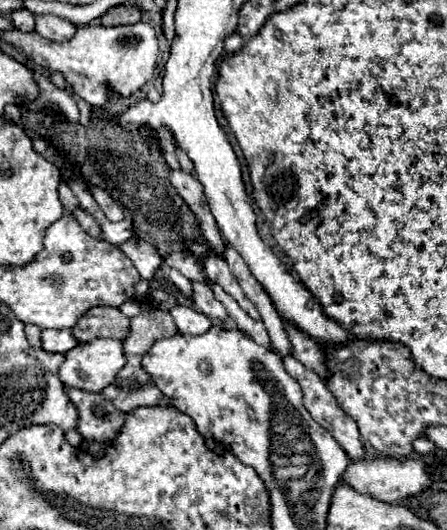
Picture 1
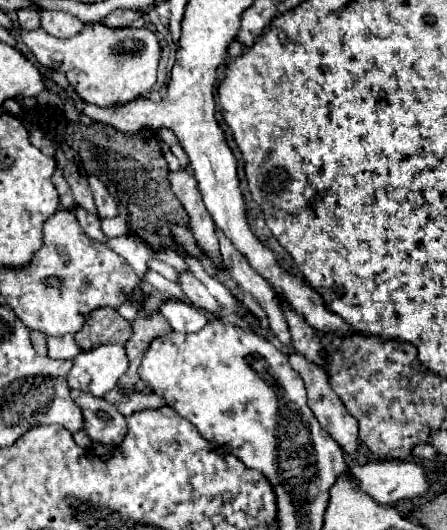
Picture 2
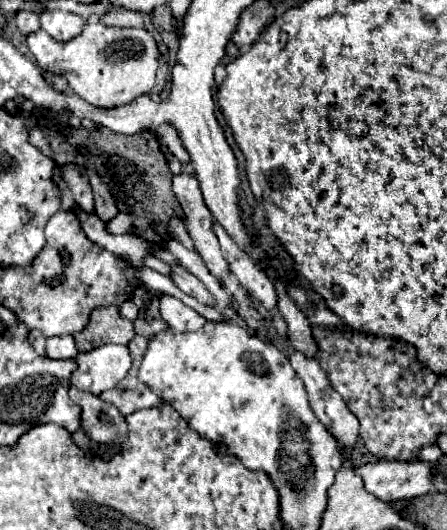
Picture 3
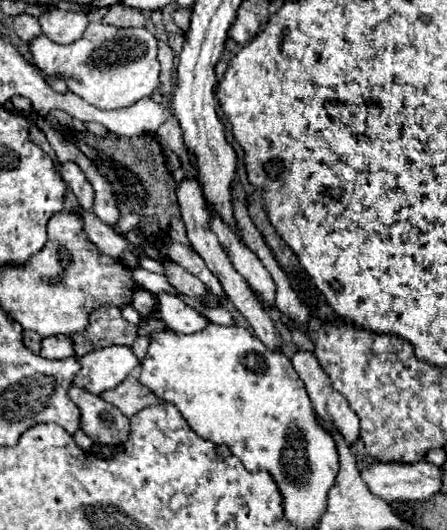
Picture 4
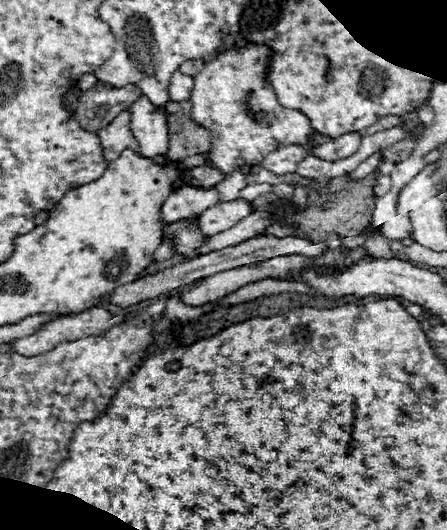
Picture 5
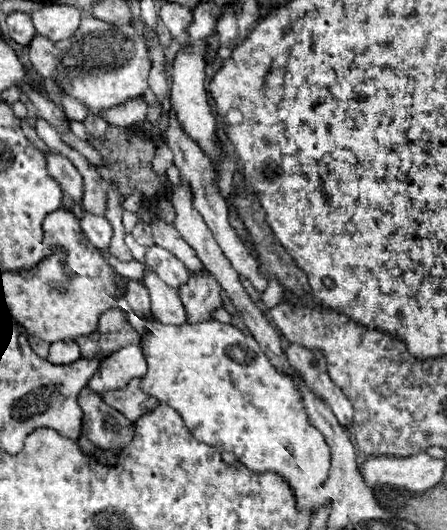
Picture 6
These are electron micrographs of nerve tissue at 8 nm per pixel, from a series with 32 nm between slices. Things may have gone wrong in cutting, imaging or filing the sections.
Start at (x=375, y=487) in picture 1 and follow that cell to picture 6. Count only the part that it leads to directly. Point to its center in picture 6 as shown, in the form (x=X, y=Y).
(x=416, y=475)

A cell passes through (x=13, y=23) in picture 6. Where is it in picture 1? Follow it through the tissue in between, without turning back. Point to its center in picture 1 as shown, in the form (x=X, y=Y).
(x=24, y=21)

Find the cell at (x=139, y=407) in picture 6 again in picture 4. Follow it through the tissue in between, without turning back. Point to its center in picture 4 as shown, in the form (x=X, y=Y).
(x=130, y=397)

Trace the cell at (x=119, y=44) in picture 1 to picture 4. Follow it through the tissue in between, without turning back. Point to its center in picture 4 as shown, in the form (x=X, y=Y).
(x=110, y=68)

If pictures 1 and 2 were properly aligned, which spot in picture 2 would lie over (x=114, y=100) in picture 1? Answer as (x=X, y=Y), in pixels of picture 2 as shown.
(x=116, y=99)

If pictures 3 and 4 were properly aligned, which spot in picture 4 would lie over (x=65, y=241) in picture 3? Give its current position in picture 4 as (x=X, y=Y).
(x=65, y=239)

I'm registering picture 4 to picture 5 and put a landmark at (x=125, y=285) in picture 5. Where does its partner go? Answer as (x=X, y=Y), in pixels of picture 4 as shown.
(x=266, y=346)

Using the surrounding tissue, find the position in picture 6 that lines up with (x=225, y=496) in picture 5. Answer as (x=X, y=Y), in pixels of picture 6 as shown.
(x=444, y=198)

